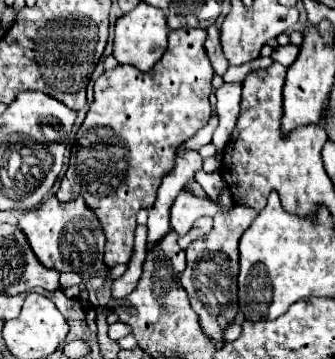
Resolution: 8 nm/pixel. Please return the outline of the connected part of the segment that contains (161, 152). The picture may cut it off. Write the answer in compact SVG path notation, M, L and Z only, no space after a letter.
M176 29L176 31L170 31L168 33L168 49L164 51L162 59L150 69L150 71L138 71L134 65L116 65L114 69L110 71L104 71L96 83L94 83L94 101L88 109L88 115L84 119L84 123L80 125L78 133L76 133L76 143L72 147L72 155L70 155L70 167L64 175L64 179L60 181L60 189L56 191L56 197L60 201L72 201L76 199L78 195L84 197L84 201L88 203L88 207L92 207L104 227L104 233L106 233L106 249L104 249L104 263L108 267L114 267L114 265L120 265L120 263L128 263L130 261L130 255L132 255L132 247L134 247L134 229L136 229L136 213L138 209L142 207L152 207L154 199L156 199L156 189L162 181L162 175L166 175L170 169L172 169L172 159L176 155L176 149L186 141L190 139L200 127L204 127L210 119L210 103L208 103L208 97L210 97L210 91L212 91L212 77L214 77L214 69L210 65L210 59L206 55L206 49L204 49L204 41L206 41L206 29Z

